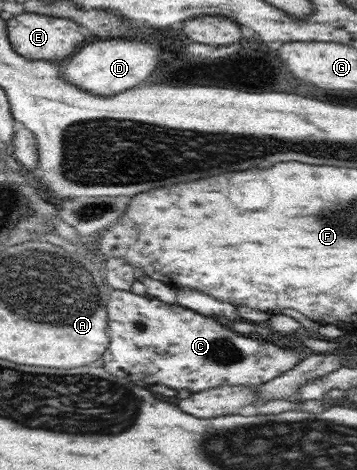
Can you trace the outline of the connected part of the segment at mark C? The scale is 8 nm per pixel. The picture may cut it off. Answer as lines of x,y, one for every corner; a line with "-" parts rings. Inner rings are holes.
112,289
107,304
109,347
102,355
103,367
107,373
141,387
160,383
171,389
189,389
193,394
205,389
223,385
259,387
278,375
293,369
306,354
301,349
280,343
278,338
261,339
235,333
229,324
217,318
199,315
182,305
167,305
164,301
149,295
137,295
131,290

